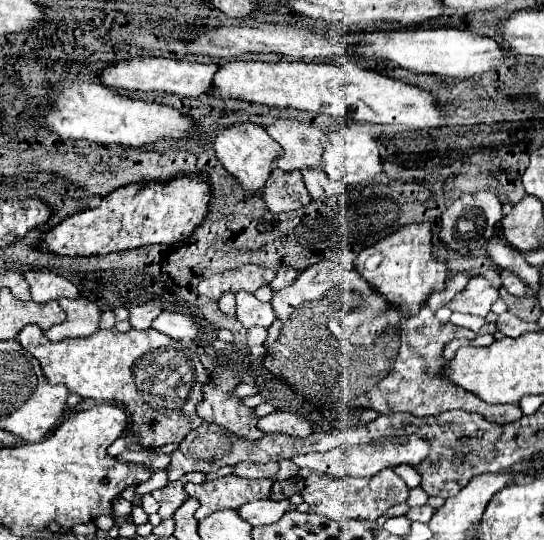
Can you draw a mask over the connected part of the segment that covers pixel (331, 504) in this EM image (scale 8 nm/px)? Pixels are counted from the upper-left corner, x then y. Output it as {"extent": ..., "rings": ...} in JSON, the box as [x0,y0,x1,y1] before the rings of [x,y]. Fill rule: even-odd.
{"extent":[300,468,408,520],"rings":[[[386,468],[386,470],[378,472],[360,490],[354,490],[346,482],[326,480],[322,476],[308,476],[304,482],[306,482],[306,486],[300,492],[300,496],[310,506],[310,512],[322,514],[322,516],[332,518],[332,520],[342,520],[342,518],[344,520],[378,520],[390,506],[404,504],[408,500],[408,486],[404,484],[404,480],[392,468]]]}

